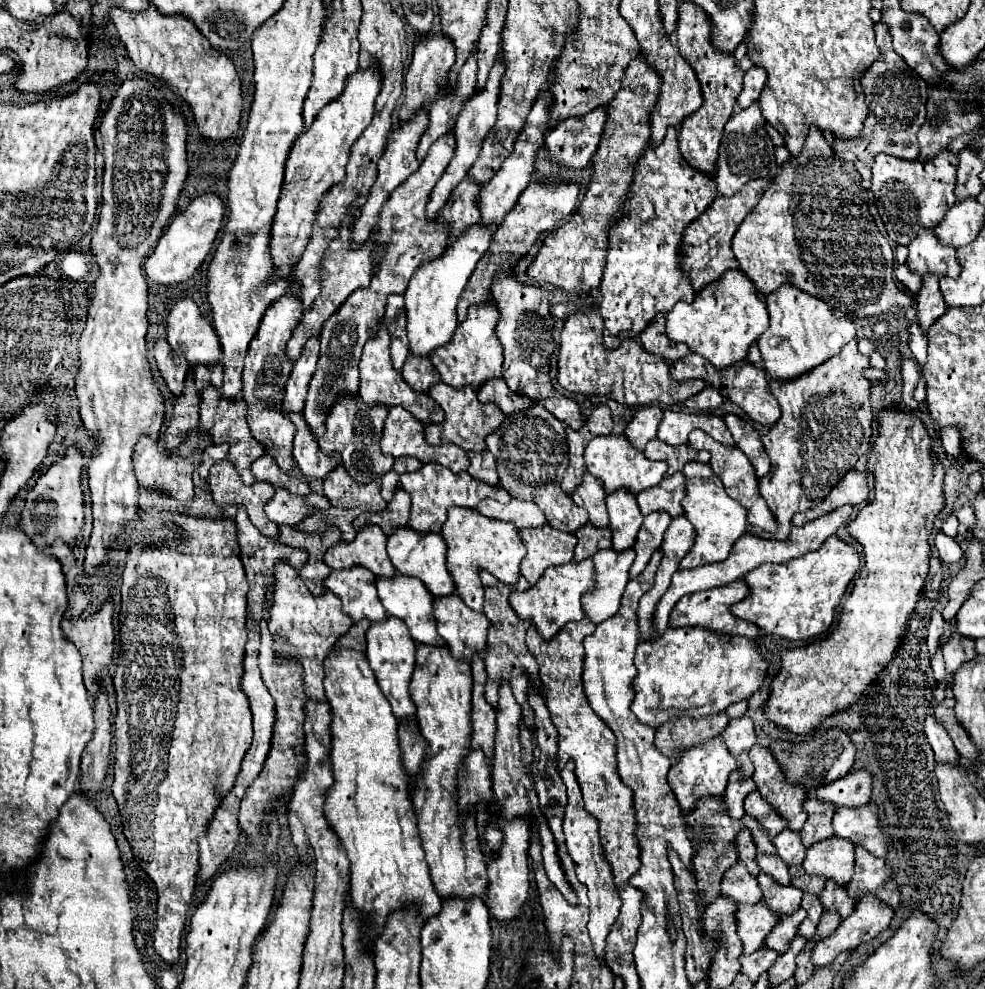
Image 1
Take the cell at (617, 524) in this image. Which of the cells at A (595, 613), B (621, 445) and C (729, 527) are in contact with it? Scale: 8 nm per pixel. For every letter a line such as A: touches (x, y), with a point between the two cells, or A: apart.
A: touches (620, 551)
B: touches (624, 490)
C: apart

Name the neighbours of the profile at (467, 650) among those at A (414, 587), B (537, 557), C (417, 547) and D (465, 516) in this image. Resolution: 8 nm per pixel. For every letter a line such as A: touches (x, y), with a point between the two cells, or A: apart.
A: touches (436, 624)
B: apart
C: touches (444, 595)
D: touches (466, 605)

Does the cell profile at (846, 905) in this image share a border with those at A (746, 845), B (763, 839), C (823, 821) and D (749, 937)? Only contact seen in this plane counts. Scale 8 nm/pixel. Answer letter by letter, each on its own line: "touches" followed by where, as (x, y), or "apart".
A: apart
B: apart
C: apart
D: apart

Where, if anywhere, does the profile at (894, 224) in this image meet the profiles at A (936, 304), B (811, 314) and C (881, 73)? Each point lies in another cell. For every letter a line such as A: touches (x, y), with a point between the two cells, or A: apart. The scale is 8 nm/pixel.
A: apart
B: apart
C: touches (889, 155)

